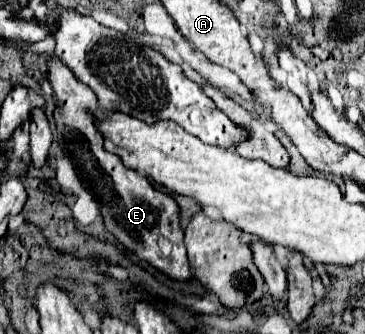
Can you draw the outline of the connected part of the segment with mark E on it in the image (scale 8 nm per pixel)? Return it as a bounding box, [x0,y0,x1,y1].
[47,58,193,282]

